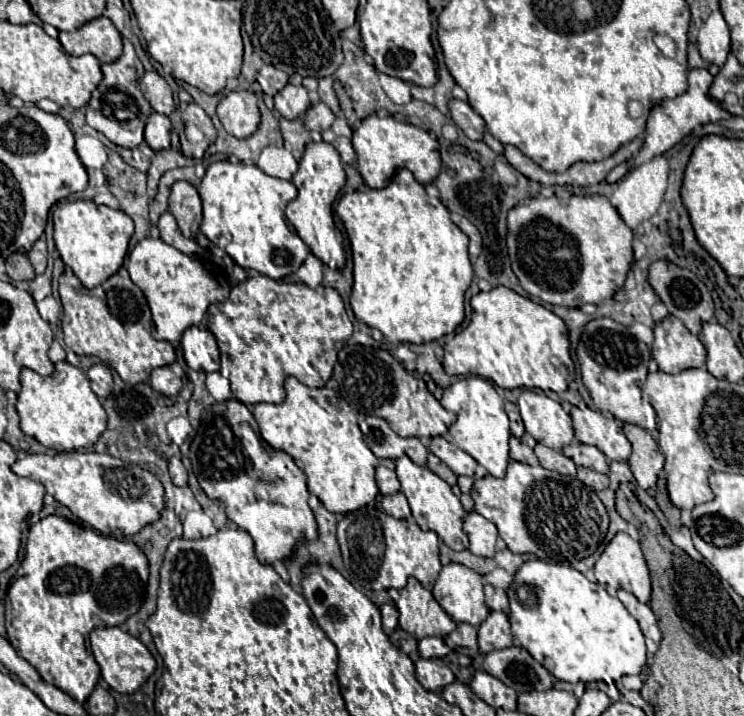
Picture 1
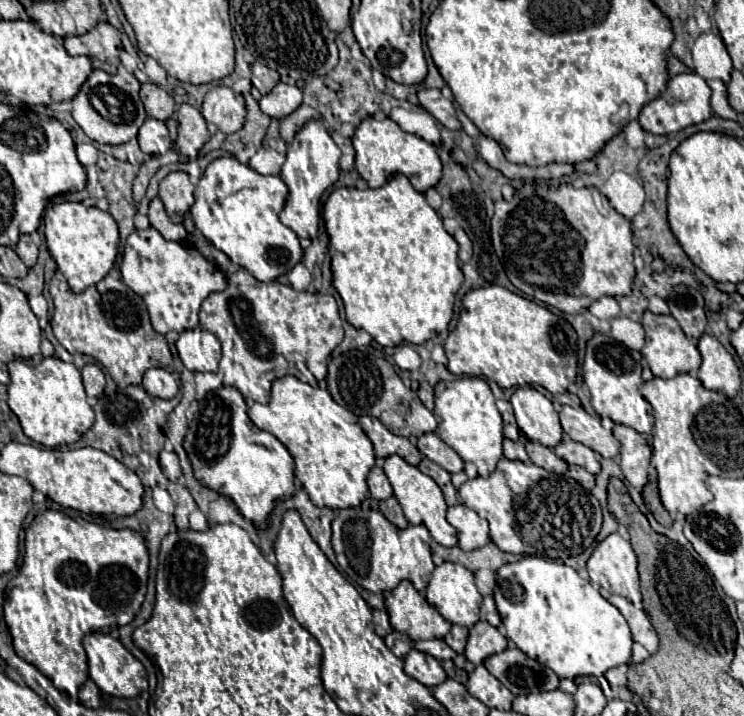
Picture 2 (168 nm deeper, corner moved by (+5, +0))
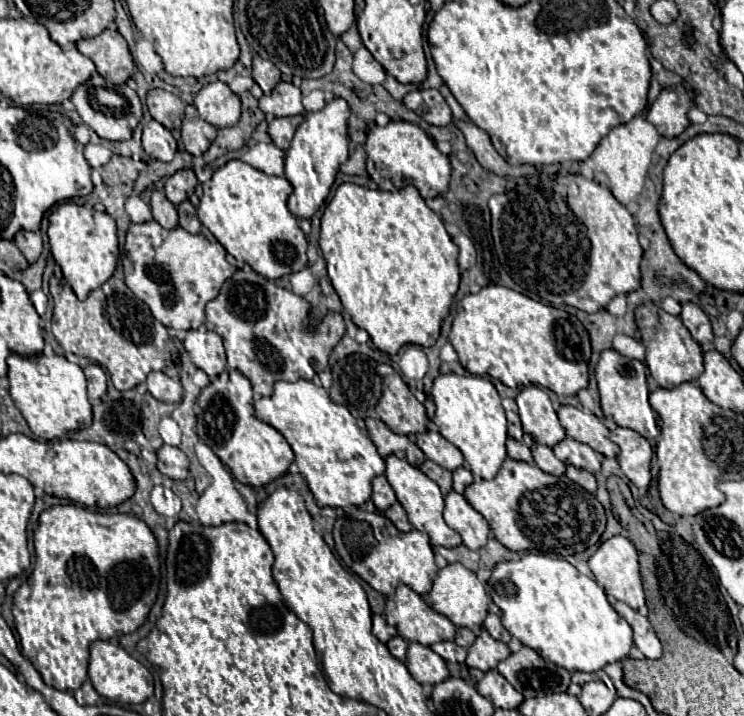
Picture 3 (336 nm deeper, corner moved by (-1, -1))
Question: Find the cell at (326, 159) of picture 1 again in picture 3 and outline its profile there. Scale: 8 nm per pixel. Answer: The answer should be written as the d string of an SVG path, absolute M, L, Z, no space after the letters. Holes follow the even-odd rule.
M332 98L318 112L306 112L306 120L298 126L290 148L286 152L286 178L294 192L288 200L288 208L294 216L312 218L312 214L324 204L334 184L340 164L348 160L348 118L350 106L342 98Z

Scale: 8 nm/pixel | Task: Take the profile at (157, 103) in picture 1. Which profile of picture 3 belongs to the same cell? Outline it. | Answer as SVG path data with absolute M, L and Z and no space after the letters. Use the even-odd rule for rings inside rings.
M150 90L146 98L148 110L154 120L158 120L168 130L178 130L182 124L186 102L182 102L176 94L166 90Z

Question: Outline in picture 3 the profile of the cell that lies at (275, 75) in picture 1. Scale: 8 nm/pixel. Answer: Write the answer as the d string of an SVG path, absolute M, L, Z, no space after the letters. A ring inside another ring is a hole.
M254 56L254 60L252 60L252 78L264 90L264 94L270 94L272 88L280 82L280 72L270 60Z

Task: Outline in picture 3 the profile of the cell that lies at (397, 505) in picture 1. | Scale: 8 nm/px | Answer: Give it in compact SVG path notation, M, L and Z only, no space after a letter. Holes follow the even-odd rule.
M400 504L390 506L390 508L384 512L384 516L386 516L400 532L410 532L410 530L412 530L412 526L410 526L410 522L408 522L408 516L406 516L406 510L404 510Z

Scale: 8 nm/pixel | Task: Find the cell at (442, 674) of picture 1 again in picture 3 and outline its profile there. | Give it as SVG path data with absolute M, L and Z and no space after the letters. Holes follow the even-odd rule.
M418 642L408 644L406 668L418 684L428 682L434 686L450 676L446 662L436 652L432 652L428 646L422 646Z

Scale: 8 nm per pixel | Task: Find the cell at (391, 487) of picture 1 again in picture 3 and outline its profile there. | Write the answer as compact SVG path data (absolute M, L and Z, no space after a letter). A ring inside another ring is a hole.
M376 476L372 480L372 500L380 512L384 512L386 508L390 508L396 502L396 494L394 494L392 486L388 484L386 476Z

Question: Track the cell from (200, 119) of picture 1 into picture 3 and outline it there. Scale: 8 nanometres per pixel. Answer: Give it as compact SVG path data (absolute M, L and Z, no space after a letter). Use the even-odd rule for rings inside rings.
M186 106L186 116L182 120L182 144L190 154L202 156L214 142L216 132L218 132L218 128L204 122L198 116L194 106Z

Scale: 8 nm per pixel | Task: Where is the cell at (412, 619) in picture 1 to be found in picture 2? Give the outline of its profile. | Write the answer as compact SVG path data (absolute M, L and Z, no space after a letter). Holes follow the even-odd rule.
M400 581L400 585L386 595L386 609L392 627L408 635L412 641L442 639L450 631L450 623L414 589L410 581Z

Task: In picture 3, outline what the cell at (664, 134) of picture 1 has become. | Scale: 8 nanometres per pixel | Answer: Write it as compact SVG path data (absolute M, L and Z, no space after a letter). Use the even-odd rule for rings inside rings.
M662 90L648 110L648 120L658 128L664 138L674 138L686 130L688 110L692 108L694 94L684 90L680 96L674 90Z

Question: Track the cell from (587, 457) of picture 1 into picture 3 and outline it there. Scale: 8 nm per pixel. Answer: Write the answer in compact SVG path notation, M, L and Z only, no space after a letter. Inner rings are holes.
M564 438L552 450L564 464L572 464L572 466L588 470L588 472L598 472L600 470L600 454L594 452L590 446L586 446L582 442Z

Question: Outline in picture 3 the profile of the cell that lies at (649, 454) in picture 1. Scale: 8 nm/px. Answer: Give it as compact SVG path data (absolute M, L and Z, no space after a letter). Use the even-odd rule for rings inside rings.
M616 428L610 436L614 444L618 444L618 464L622 474L640 490L644 492L650 484L650 460L652 460L652 446L644 436L630 428Z

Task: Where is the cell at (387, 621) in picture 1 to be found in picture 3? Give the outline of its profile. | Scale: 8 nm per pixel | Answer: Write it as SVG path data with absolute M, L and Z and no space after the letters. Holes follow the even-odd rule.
M372 616L372 634L374 634L380 642L384 642L384 644L386 644L390 638L398 636L396 628L394 628L394 626L388 626L386 620L384 620L384 616Z

